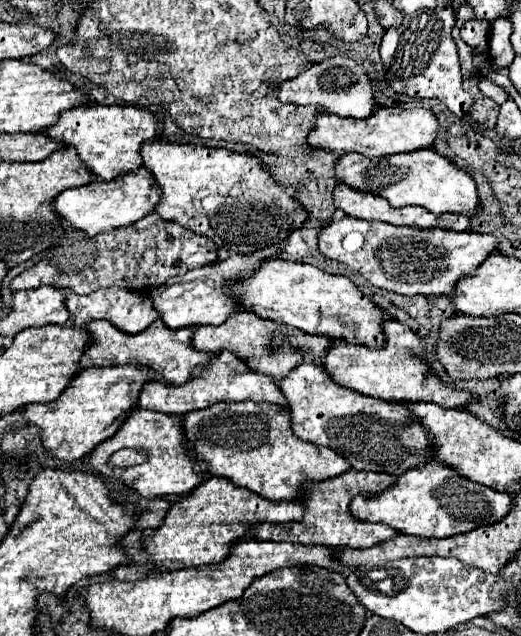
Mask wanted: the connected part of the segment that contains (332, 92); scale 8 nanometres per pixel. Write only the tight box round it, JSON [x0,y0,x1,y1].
[277,56,377,118]

